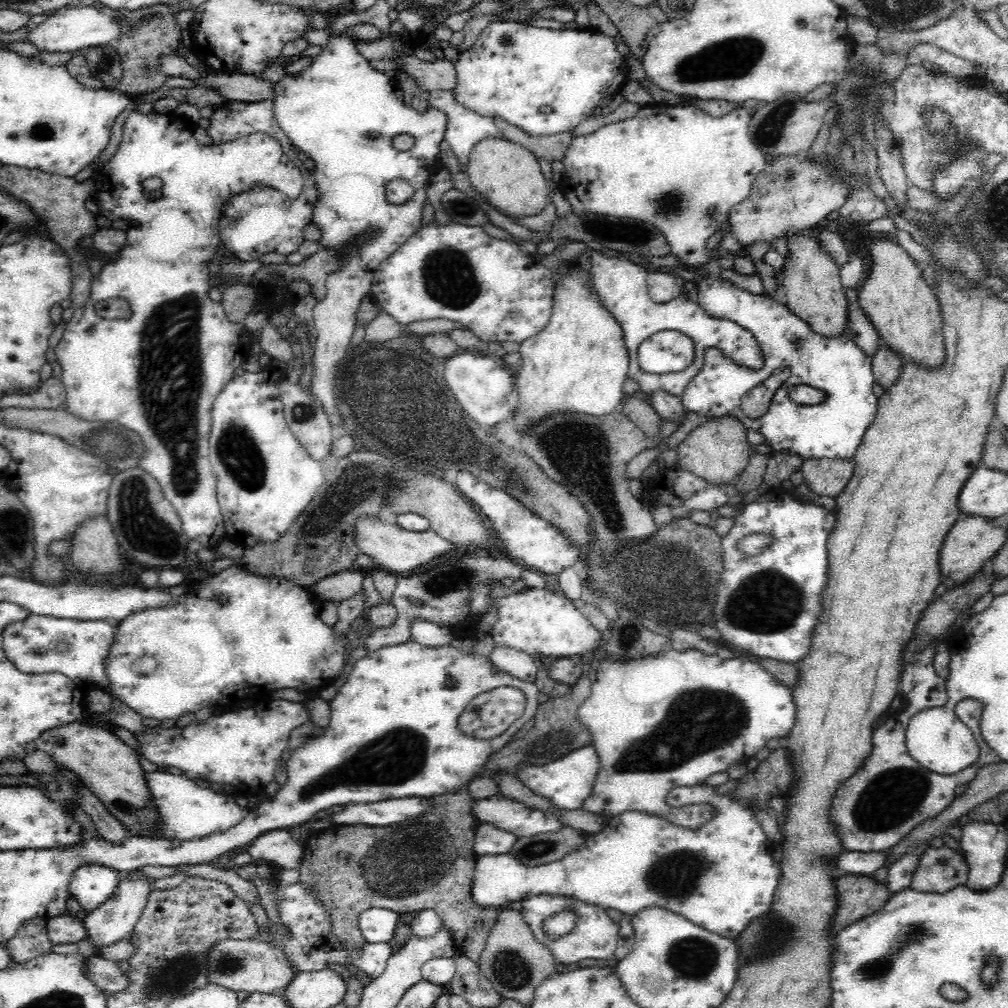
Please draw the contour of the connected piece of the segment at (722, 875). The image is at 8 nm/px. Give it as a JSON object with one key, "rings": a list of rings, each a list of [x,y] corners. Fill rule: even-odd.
{"rings":[[[704,782],[694,786],[674,787],[667,796],[668,806],[702,802],[713,807],[713,819],[706,821],[701,830],[676,828],[676,825],[660,816],[634,810],[613,817],[604,830],[598,834],[588,834],[576,850],[548,864],[525,865],[508,853],[479,856],[471,886],[472,901],[478,907],[499,908],[506,902],[522,902],[531,896],[552,895],[575,898],[575,901],[583,901],[604,910],[616,909],[623,914],[623,921],[619,924],[619,943],[614,954],[618,961],[628,956],[632,949],[635,936],[633,916],[648,908],[667,909],[692,921],[692,924],[700,924],[708,932],[736,938],[746,928],[748,920],[768,912],[772,906],[776,884],[780,884],[780,864],[770,856],[770,840],[755,813],[744,808],[743,804],[730,800],[728,795],[718,793],[715,786]]]}

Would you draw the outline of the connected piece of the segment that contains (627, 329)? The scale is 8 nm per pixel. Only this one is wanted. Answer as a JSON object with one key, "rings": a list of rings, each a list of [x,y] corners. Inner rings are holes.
{"rings":[[[597,246],[586,247],[580,256],[569,260],[567,264],[581,266],[591,271],[592,285],[599,295],[599,301],[605,309],[619,321],[623,332],[624,345],[628,351],[627,376],[634,379],[638,386],[638,396],[644,399],[652,398],[658,391],[664,391],[680,399],[691,380],[702,370],[704,366],[704,355],[709,348],[718,348],[734,364],[758,370],[762,368],[763,356],[760,353],[759,344],[755,336],[740,327],[732,320],[711,317],[697,302],[693,296],[681,292],[677,299],[671,300],[665,306],[652,302],[647,290],[648,270],[630,260],[618,260],[618,256],[610,256],[603,253]],[[677,330],[689,336],[695,344],[695,357],[693,363],[682,372],[657,375],[644,372],[637,364],[637,350],[640,344],[649,336],[660,331]]]}

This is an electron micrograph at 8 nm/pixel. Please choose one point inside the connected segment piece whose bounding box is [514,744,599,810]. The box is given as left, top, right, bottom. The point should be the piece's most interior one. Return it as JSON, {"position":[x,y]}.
{"position":[567,782]}

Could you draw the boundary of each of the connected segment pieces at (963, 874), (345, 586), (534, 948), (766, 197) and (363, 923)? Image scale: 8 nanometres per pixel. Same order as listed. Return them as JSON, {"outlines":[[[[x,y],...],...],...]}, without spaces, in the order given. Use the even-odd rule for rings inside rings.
{"outlines":[[[[947,845],[928,846],[918,858],[918,868],[910,889],[921,893],[945,893],[957,885],[965,885],[969,877],[969,864],[963,851]]],[[[342,571],[338,574],[327,576],[319,580],[310,590],[316,596],[319,603],[332,601],[334,605],[354,595],[359,595],[362,589],[362,581],[365,571]]],[[[508,909],[501,911],[497,923],[490,931],[479,967],[503,998],[514,999],[521,1005],[529,1006],[532,1004],[537,985],[552,976],[556,963],[548,948],[534,939],[530,927],[522,919],[522,913]]],[[[804,152],[797,153],[796,156],[778,156],[772,163],[765,165],[764,172],[753,182],[749,195],[736,208],[732,208],[728,224],[730,224],[730,231],[736,237],[740,248],[748,248],[754,243],[768,243],[768,248],[772,249],[774,239],[782,238],[785,233],[810,229],[825,218],[829,212],[840,210],[846,202],[846,196],[848,196],[846,184],[832,182],[826,168],[806,160]]],[[[370,908],[359,914],[360,933],[366,943],[387,943],[392,938],[399,913]]]]}

